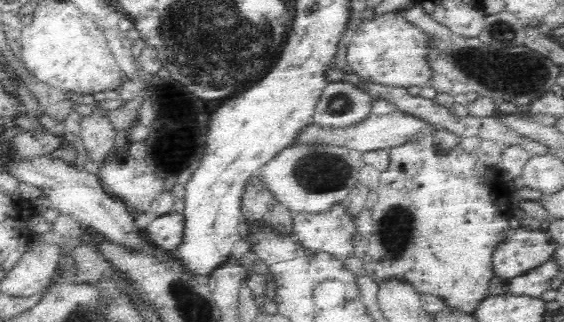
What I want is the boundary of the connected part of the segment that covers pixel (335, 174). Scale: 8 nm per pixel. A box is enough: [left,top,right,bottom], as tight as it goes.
[259,142,363,214]

